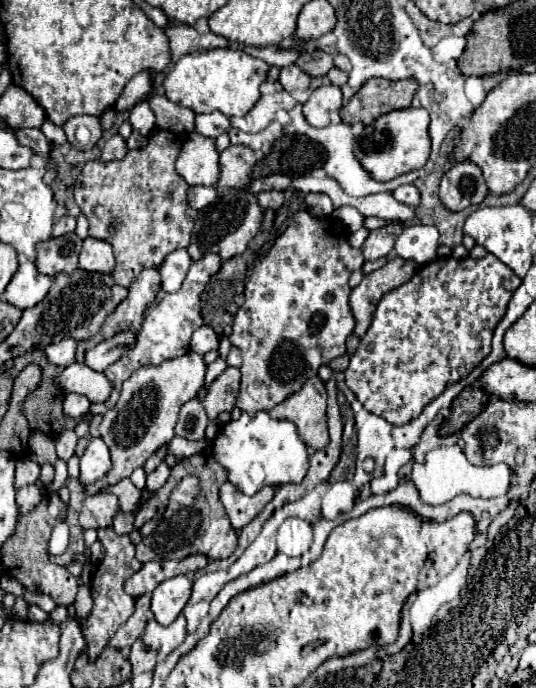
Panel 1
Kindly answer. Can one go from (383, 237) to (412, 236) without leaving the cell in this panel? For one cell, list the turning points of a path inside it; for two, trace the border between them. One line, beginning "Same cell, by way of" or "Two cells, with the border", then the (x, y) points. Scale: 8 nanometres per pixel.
Two cells, with the border (394, 254), (393, 249), (397, 237), (399, 237), (399, 235), (404, 231), (406, 224)

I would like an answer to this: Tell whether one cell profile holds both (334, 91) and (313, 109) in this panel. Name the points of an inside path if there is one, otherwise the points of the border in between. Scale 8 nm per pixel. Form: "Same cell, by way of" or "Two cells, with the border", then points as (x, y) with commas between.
Same cell, by way of (318, 97)

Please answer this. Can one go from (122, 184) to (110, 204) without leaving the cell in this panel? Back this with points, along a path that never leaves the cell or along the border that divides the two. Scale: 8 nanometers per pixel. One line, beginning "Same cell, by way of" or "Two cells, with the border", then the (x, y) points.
Same cell, by way of (118, 195)

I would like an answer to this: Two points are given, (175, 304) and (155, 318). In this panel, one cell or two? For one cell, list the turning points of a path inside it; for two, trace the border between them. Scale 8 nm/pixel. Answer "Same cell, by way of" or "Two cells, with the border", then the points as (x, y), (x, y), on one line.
Same cell, by way of (168, 318)

